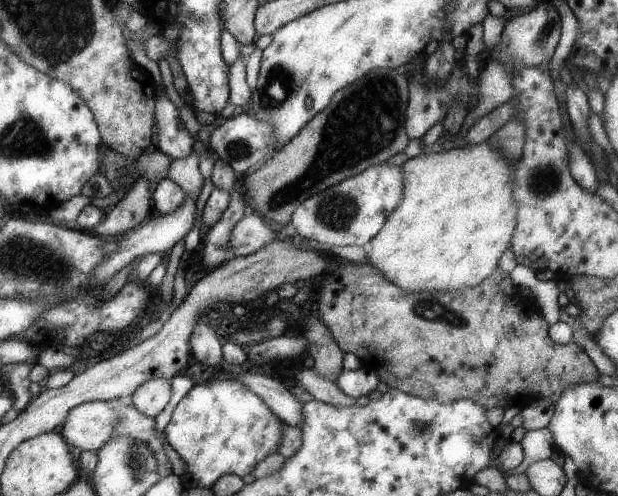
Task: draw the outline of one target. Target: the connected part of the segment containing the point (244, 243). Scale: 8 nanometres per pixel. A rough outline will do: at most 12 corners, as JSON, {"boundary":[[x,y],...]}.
{"boundary":[[247,213],[233,226],[235,255],[252,254],[276,233],[259,216]]}

